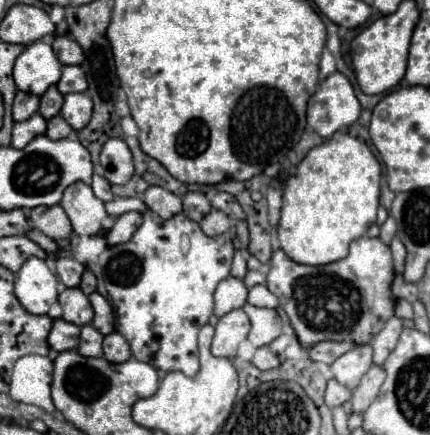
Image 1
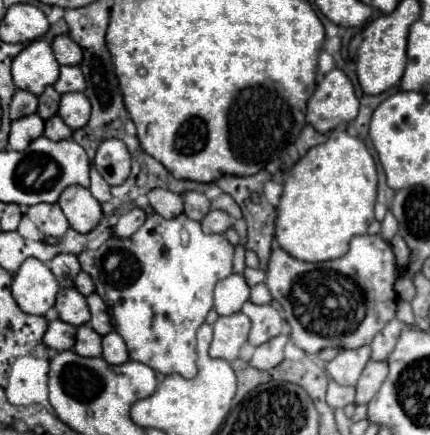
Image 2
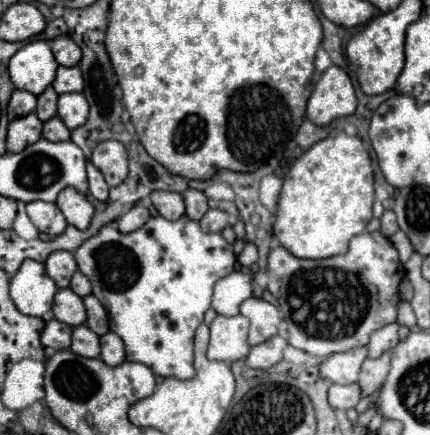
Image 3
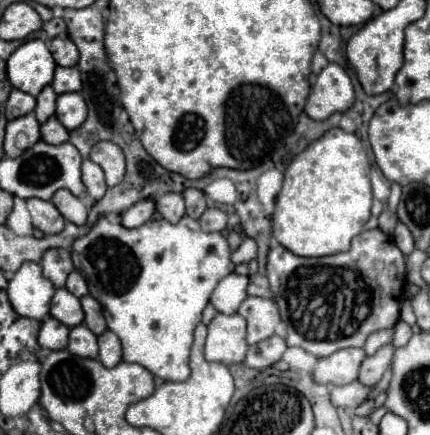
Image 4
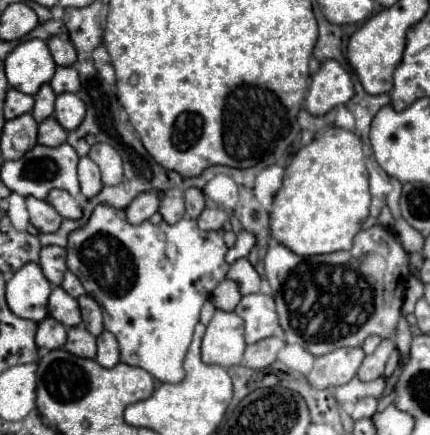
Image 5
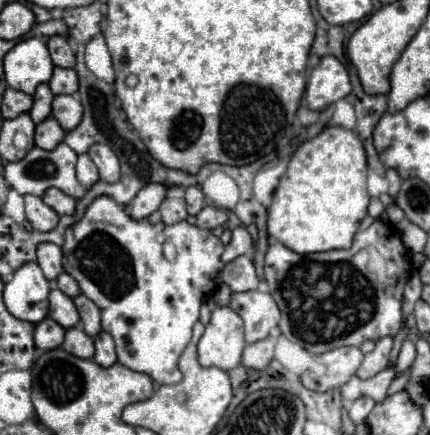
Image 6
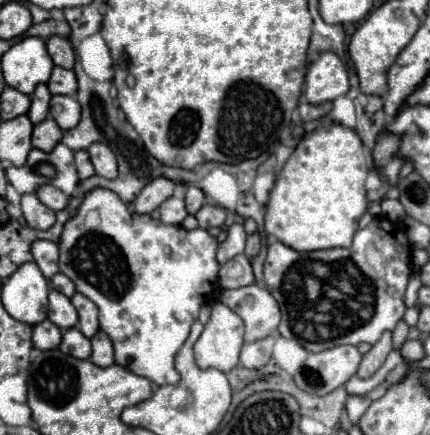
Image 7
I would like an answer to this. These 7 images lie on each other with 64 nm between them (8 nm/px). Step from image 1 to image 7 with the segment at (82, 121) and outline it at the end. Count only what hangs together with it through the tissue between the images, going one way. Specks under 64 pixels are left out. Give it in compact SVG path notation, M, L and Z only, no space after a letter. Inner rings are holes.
M52 96L50 116L62 130L70 130L80 122L80 104L74 96Z

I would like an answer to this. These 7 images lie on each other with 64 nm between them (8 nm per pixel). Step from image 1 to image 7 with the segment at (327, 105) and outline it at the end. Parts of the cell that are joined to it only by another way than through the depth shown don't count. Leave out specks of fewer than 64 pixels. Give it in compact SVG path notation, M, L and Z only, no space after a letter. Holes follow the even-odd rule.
M322 52L320 58L310 64L306 74L304 96L310 104L324 104L336 100L350 90L348 72L334 52Z

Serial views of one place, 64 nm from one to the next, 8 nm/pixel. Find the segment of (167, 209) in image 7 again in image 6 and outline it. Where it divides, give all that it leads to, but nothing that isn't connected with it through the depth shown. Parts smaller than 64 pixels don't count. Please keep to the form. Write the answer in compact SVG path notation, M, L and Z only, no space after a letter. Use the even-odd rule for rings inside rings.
M166 198L160 204L160 214L164 224L176 224L180 220L186 220L186 204L182 198Z

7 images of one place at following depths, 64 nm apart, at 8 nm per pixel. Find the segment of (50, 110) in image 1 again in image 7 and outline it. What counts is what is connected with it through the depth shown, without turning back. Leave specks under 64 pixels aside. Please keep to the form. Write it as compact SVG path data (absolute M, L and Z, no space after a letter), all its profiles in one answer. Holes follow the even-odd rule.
M38 84L34 94L32 94L32 106L28 110L28 118L32 120L32 124L38 124L38 122L42 122L48 116L50 98L52 98L52 94L48 92L48 86L46 84Z

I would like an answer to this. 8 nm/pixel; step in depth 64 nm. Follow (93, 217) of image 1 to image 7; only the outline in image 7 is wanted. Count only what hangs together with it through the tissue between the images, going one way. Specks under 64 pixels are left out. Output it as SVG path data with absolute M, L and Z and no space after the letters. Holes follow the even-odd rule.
M42 186L42 188L36 192L36 196L40 198L42 204L46 204L48 208L52 208L54 212L64 210L64 208L68 206L68 196L66 196L64 192L60 192L58 188L54 188L54 186Z

